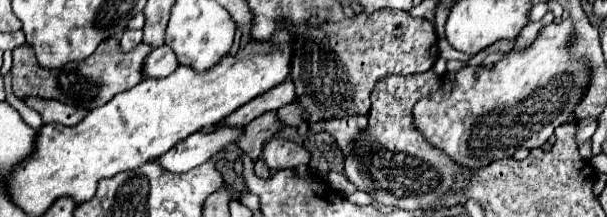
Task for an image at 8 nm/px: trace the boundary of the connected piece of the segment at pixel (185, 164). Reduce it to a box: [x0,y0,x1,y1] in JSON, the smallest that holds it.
[157,125,245,173]

